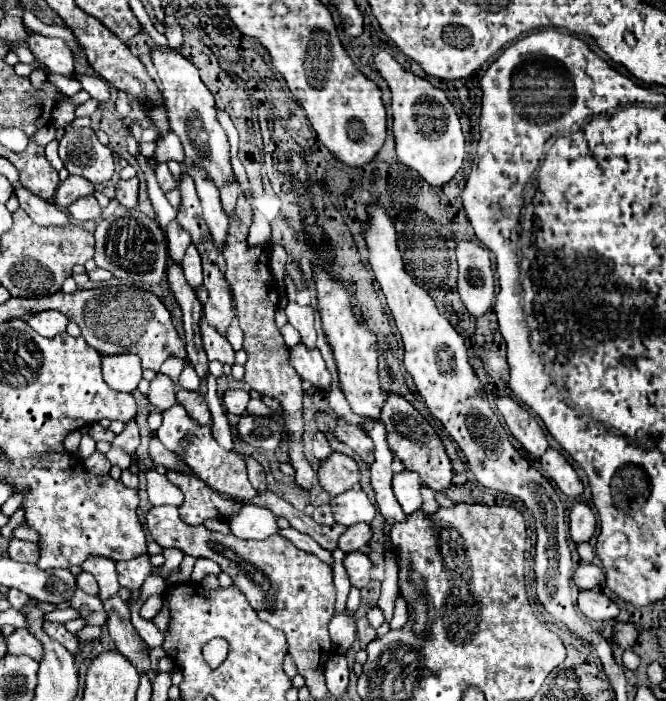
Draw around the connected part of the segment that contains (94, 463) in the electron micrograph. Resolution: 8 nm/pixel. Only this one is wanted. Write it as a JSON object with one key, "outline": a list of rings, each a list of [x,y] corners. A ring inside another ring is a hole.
{"outline":[[[99,452],[91,454],[83,464],[85,464],[85,470],[93,472],[95,476],[107,476],[109,468],[111,468],[111,464],[107,462],[107,458],[103,454],[99,454]]]}

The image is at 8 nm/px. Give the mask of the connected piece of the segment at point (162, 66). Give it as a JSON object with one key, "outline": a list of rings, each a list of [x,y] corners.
{"outline":[[[153,52],[153,66],[157,70],[159,88],[165,98],[169,126],[183,144],[185,162],[205,168],[205,174],[209,176],[209,180],[213,180],[217,188],[221,190],[223,184],[233,182],[235,176],[233,176],[233,168],[229,160],[229,142],[217,120],[215,100],[211,92],[201,82],[197,68],[177,52]]]}

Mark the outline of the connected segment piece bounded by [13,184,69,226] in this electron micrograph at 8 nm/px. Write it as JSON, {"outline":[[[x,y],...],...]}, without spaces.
{"outline":[[[17,184],[13,188],[13,192],[17,194],[21,208],[33,218],[35,224],[41,224],[41,226],[61,226],[61,224],[69,224],[69,216],[65,212],[57,210],[55,204],[49,204],[49,202],[41,200],[39,196],[33,196],[21,184]]]}

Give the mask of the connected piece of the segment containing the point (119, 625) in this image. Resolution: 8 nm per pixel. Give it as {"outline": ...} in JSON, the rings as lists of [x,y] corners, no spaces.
{"outline":[[[119,594],[109,596],[107,600],[103,600],[105,604],[105,612],[109,616],[109,624],[107,630],[117,646],[117,650],[139,670],[139,672],[147,672],[151,682],[155,680],[155,672],[151,670],[149,664],[149,656],[147,656],[147,644],[139,638],[137,630],[133,628],[131,620],[129,620],[129,606],[125,600],[119,598]]]}

